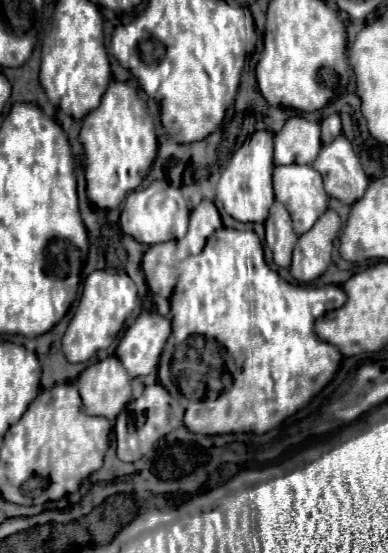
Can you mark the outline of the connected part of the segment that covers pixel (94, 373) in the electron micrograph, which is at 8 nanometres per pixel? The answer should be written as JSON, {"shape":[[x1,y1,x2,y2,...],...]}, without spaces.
{"shape":[[116,356,90,364,78,378,78,390,84,412,108,420,114,420,132,396,130,378]]}

